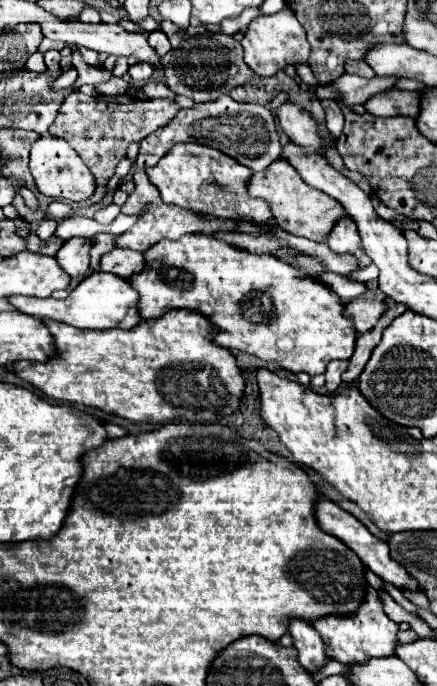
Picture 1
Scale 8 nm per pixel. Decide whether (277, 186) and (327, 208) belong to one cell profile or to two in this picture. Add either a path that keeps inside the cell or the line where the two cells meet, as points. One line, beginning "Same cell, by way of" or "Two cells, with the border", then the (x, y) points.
Same cell, by way of (300, 198)

